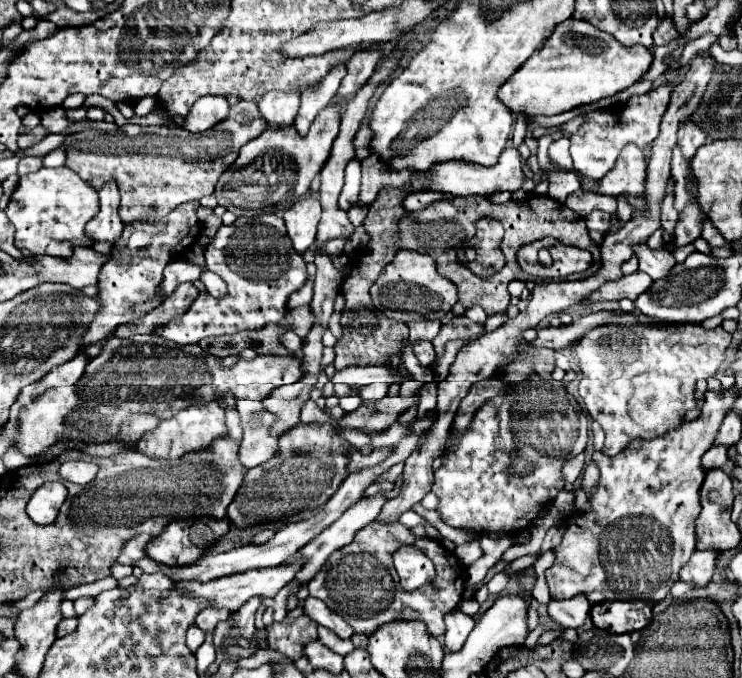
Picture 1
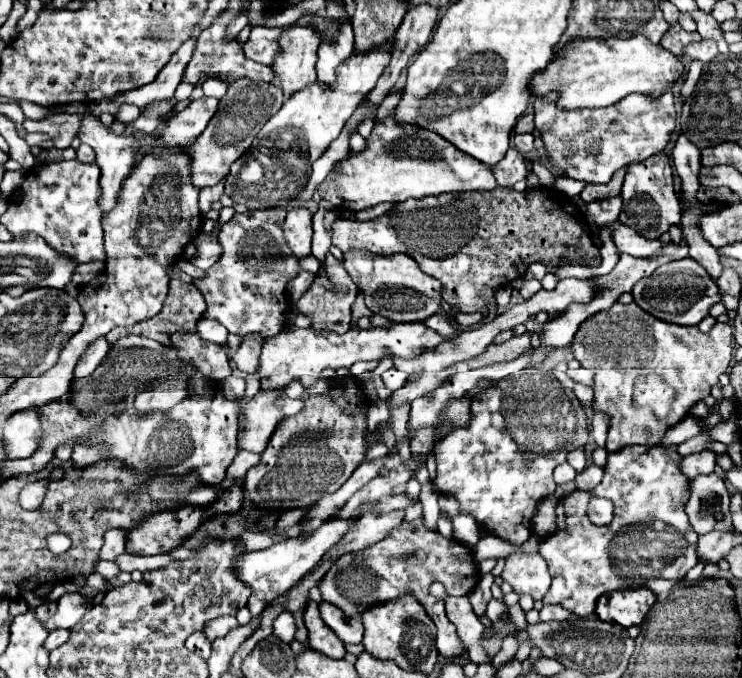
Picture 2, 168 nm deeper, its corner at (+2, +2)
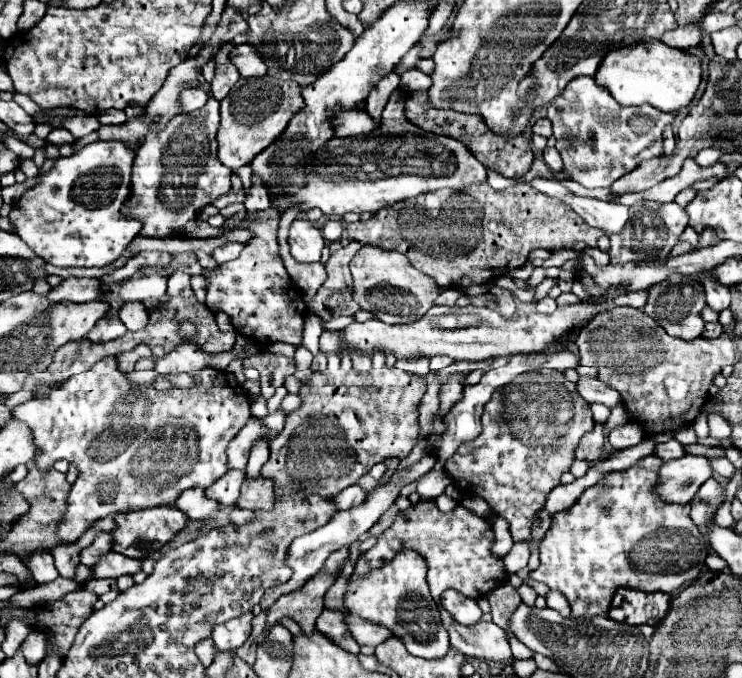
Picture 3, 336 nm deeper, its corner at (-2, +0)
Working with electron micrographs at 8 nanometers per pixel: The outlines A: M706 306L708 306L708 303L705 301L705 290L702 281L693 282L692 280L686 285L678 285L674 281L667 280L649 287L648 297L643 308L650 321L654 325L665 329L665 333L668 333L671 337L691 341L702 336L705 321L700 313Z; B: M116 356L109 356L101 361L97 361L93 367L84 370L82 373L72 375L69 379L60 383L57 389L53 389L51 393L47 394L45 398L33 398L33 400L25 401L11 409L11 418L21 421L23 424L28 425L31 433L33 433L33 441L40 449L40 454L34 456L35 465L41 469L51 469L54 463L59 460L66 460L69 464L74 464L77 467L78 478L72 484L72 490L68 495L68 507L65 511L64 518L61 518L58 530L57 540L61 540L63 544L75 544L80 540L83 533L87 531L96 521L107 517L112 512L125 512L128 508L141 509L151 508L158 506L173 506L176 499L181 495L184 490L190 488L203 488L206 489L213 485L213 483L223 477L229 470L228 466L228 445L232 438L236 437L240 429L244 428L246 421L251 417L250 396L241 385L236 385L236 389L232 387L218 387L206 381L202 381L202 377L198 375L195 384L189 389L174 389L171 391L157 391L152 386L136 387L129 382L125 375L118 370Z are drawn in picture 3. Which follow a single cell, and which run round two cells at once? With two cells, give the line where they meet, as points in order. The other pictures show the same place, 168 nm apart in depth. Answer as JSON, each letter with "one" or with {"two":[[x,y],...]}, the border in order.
{"A":"one","B":"one"}

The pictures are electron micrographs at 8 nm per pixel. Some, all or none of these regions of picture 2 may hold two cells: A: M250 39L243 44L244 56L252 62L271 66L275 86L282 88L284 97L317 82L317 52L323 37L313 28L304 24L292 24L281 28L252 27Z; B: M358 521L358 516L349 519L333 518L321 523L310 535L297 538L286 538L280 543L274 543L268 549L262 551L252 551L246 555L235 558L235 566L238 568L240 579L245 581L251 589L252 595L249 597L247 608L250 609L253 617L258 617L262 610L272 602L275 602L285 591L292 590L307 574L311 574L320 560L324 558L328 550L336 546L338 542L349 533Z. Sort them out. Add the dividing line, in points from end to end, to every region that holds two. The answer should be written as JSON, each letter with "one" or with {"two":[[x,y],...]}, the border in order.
{"A":{"two":[[289,28],[286,28],[277,39],[279,53],[273,59],[271,65]]},"B":"one"}

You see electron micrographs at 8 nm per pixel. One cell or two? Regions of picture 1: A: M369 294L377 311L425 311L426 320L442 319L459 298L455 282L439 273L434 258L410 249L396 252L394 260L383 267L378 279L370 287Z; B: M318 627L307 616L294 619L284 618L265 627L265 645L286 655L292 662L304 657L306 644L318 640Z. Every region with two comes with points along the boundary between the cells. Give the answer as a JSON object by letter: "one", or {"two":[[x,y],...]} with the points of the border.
{"A":"one","B":"one"}

